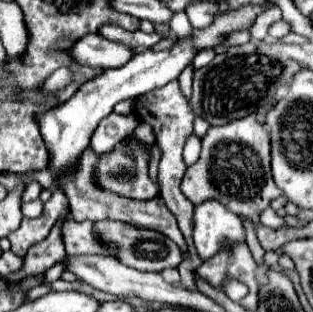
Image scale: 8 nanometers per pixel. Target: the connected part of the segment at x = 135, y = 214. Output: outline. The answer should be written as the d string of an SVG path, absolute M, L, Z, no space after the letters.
M86 148L80 156L80 162L78 162L78 172L74 178L66 178L66 180L56 180L50 170L40 170L36 174L32 174L30 178L32 180L38 180L42 186L50 182L50 186L62 186L68 200L72 202L72 218L76 222L84 222L84 220L92 220L92 222L100 222L100 220L120 220L120 222L128 222L132 226L138 226L138 228L148 228L148 230L158 230L162 234L166 234L170 240L174 240L180 250L186 254L186 242L180 234L180 228L176 226L176 218L172 218L172 214L168 214L168 208L164 206L164 200L160 196L152 198L152 200L134 200L134 198L124 198L116 192L108 192L104 188L100 188L96 184L96 160L98 156Z

